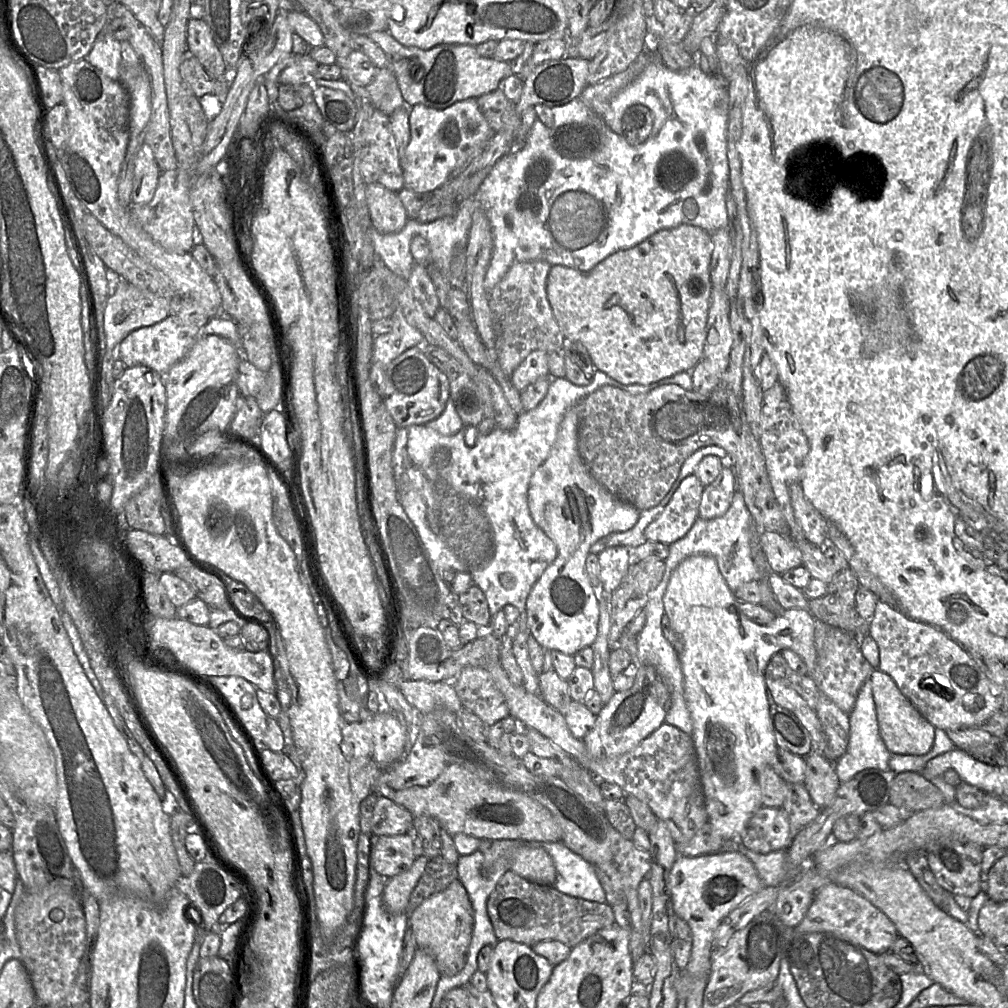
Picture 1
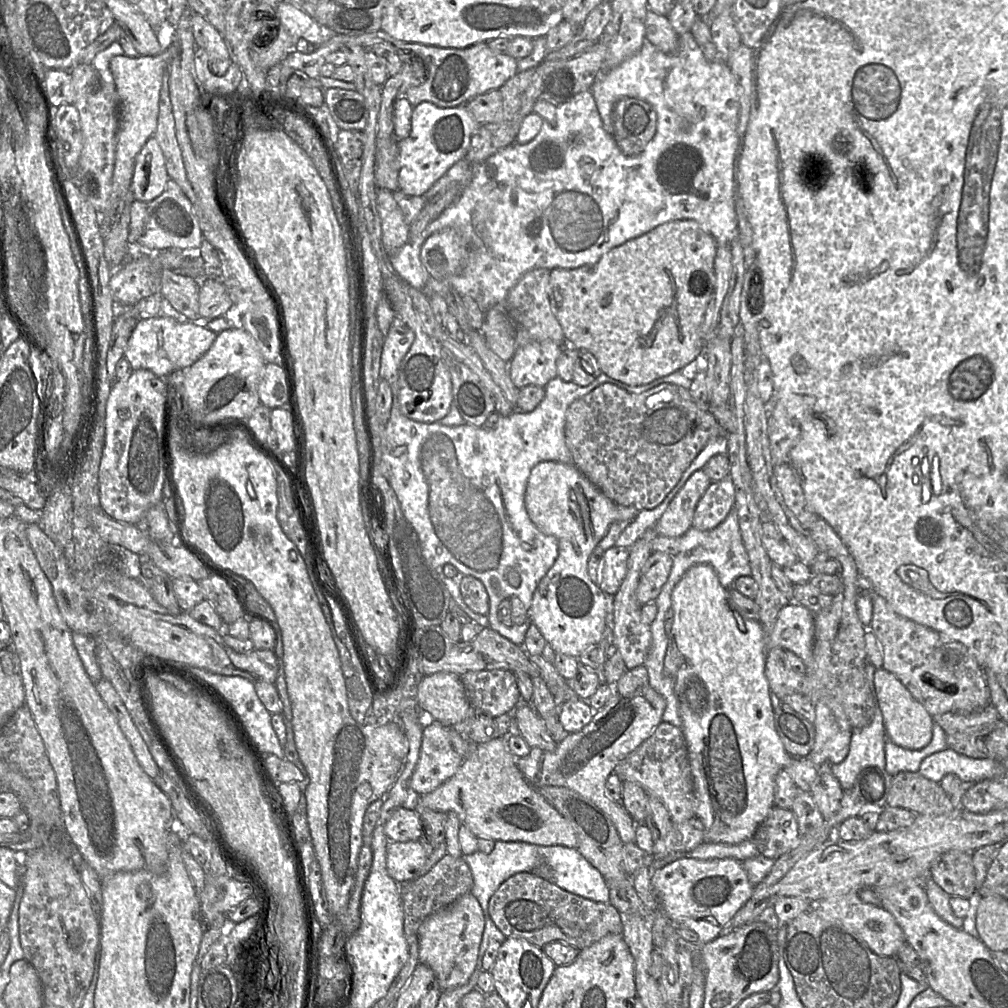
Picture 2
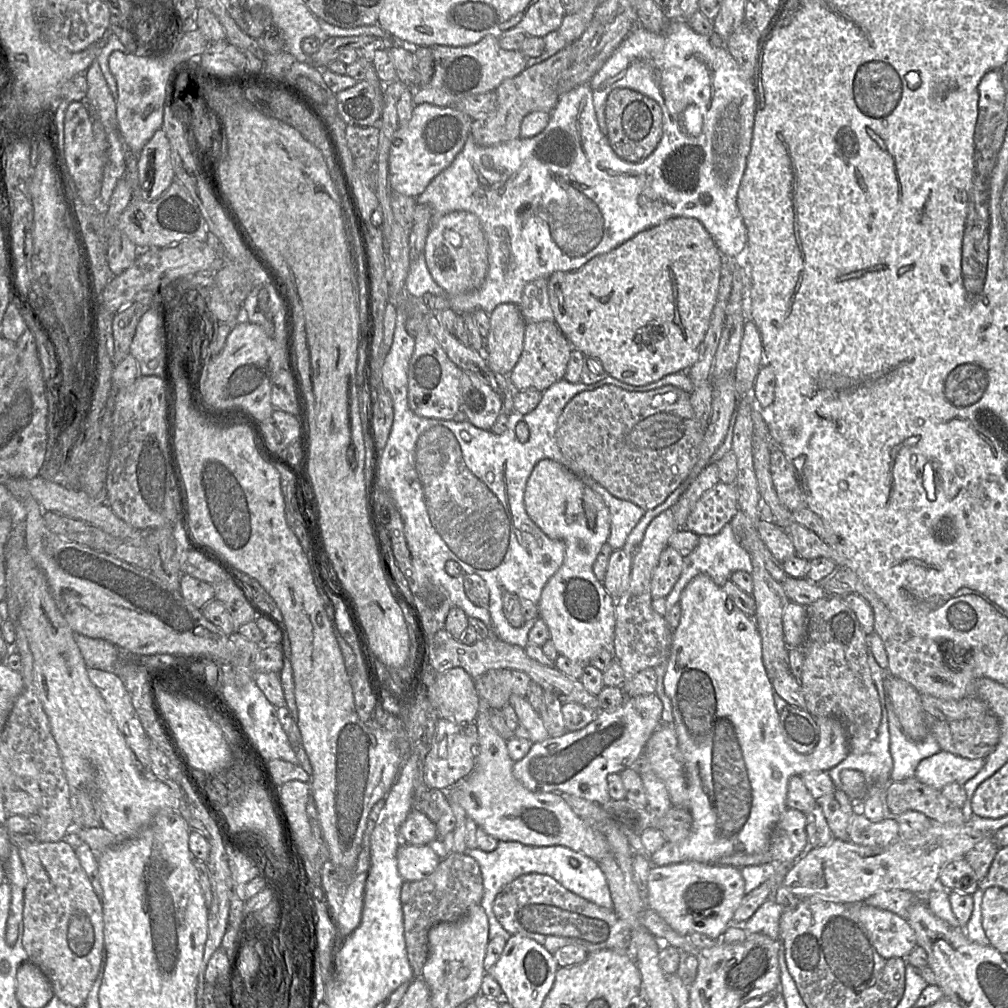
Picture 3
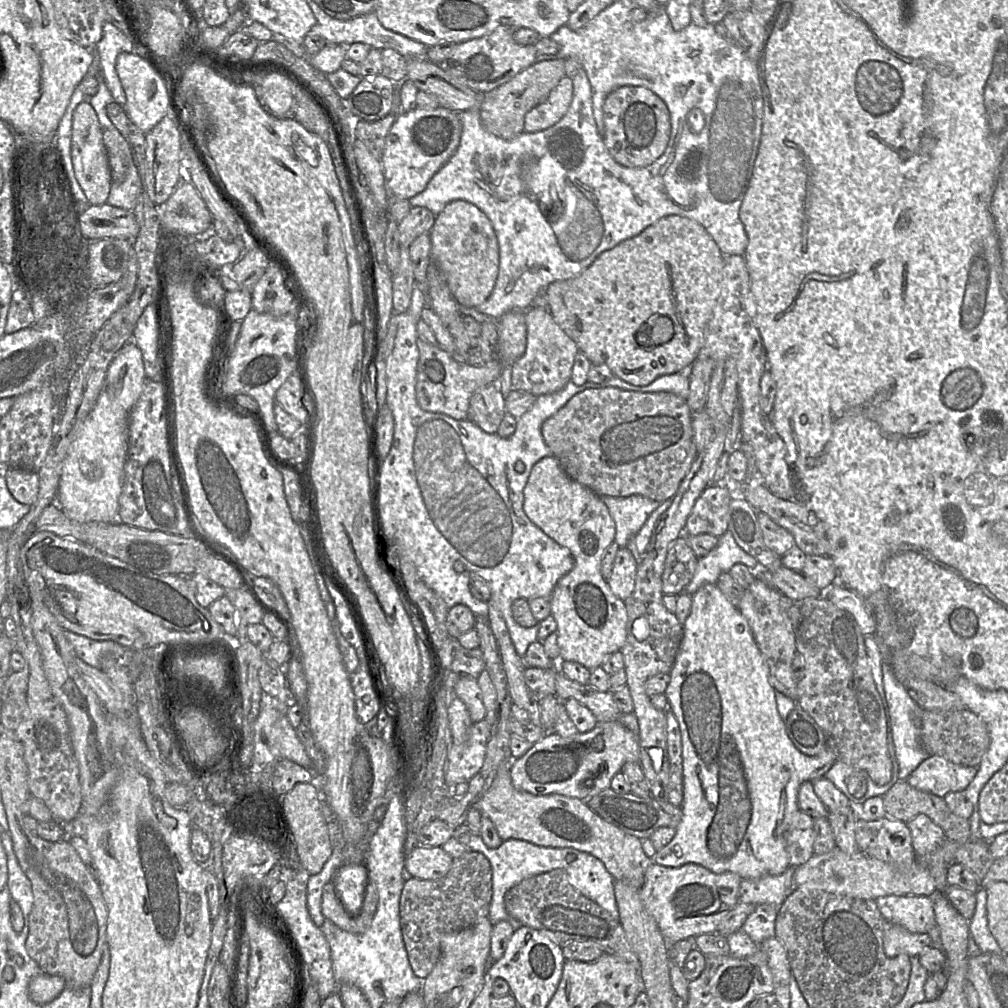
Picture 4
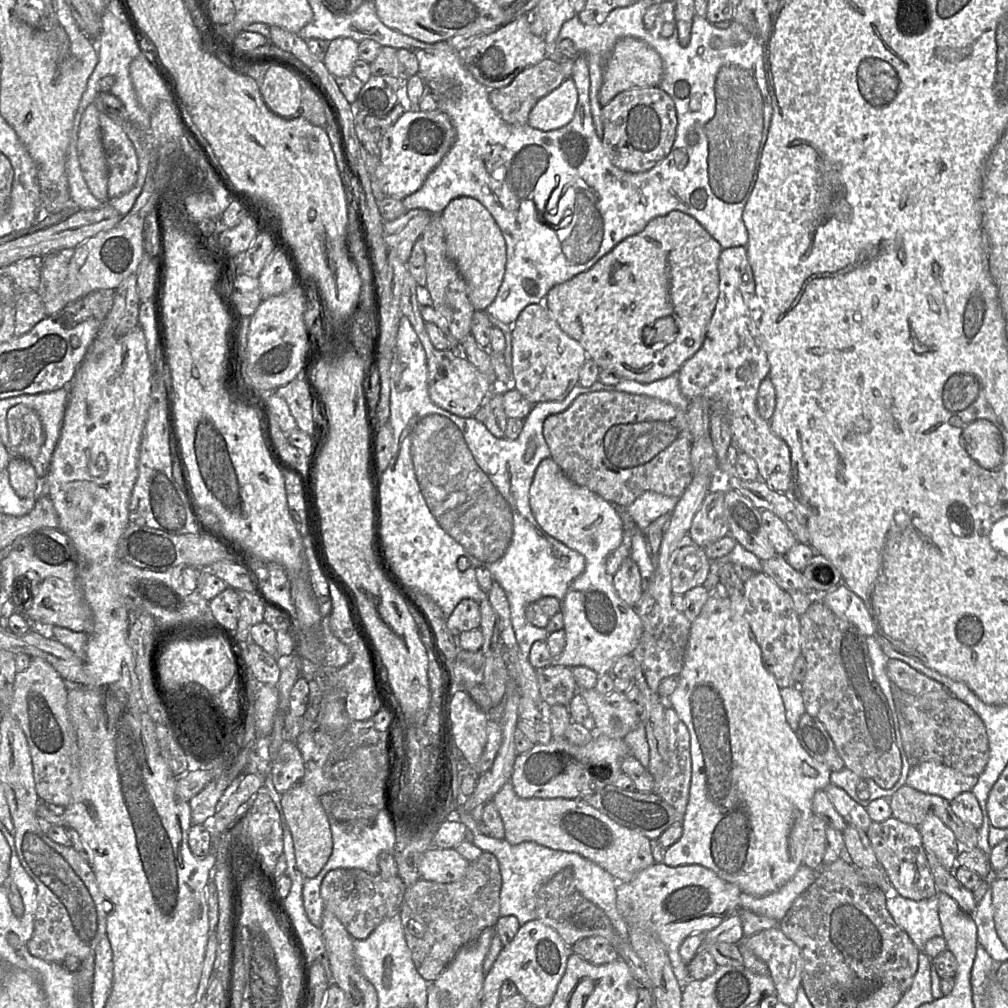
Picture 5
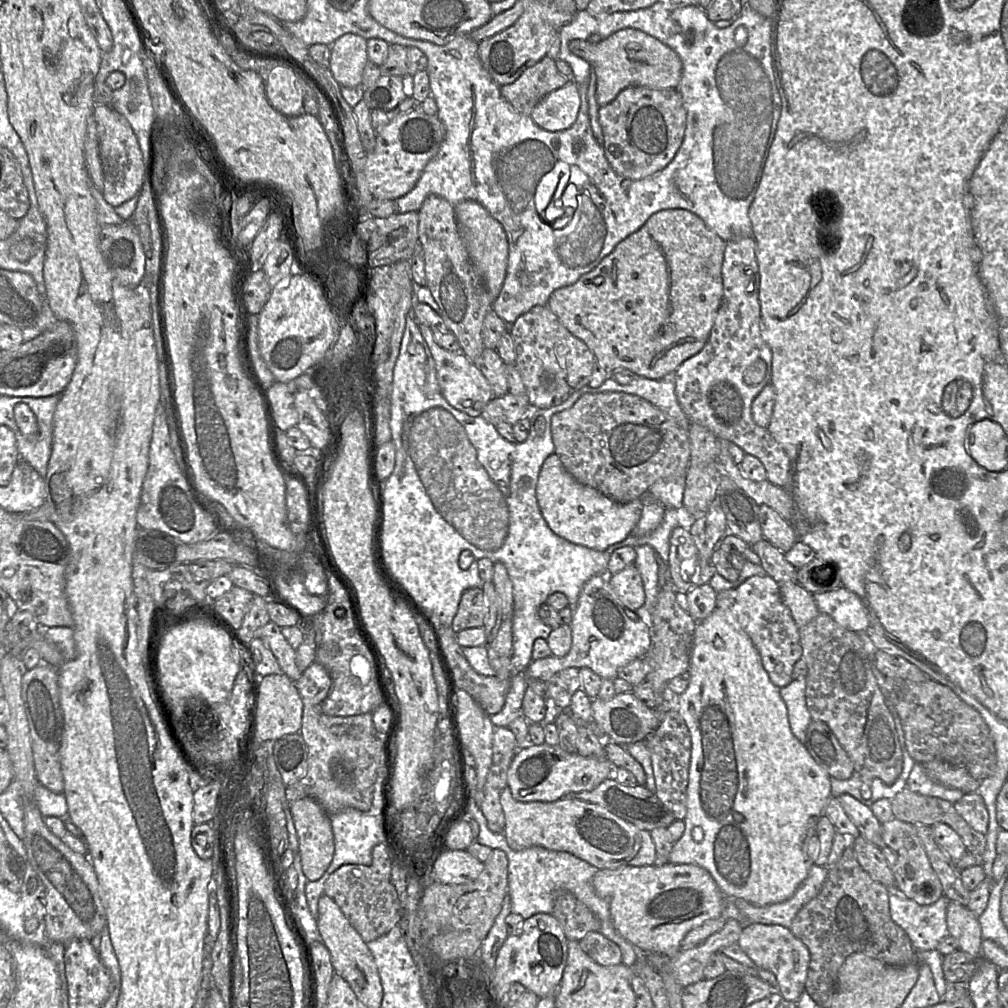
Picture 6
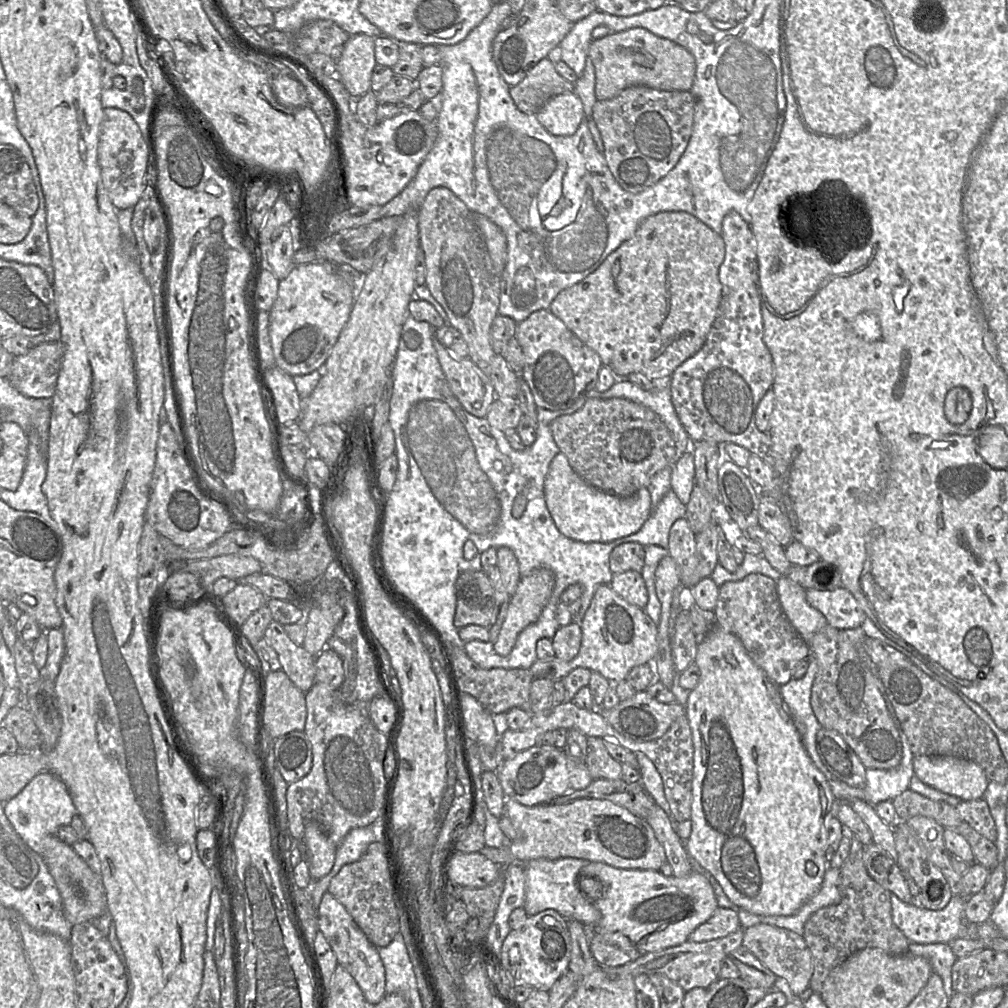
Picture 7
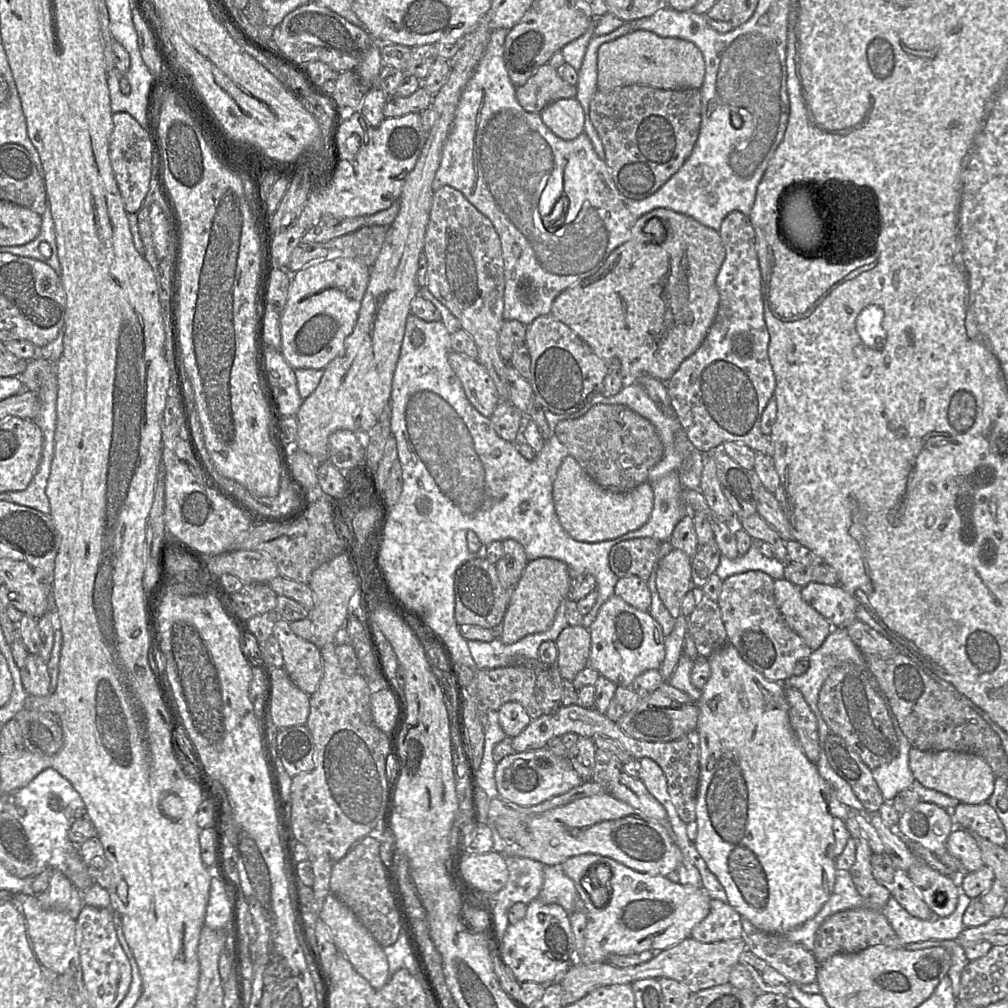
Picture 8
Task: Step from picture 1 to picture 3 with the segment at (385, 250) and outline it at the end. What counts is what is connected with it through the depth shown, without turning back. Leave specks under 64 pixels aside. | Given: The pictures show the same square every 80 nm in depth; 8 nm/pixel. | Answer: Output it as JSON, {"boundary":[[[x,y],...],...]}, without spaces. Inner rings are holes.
{"boundary":[[[424,253],[417,258],[410,258],[410,266],[406,278],[406,290],[408,294],[422,297],[425,294],[435,295],[448,300],[449,295],[432,278],[425,262]]]}

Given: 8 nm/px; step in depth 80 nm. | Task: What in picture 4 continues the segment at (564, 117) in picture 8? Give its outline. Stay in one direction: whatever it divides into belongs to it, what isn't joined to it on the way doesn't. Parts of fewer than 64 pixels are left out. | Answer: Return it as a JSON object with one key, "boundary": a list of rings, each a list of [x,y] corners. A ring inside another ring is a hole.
{"boundary":[[[564,76],[550,92],[547,100],[526,114],[524,132],[540,132],[558,123],[568,111],[572,97],[572,79]]]}

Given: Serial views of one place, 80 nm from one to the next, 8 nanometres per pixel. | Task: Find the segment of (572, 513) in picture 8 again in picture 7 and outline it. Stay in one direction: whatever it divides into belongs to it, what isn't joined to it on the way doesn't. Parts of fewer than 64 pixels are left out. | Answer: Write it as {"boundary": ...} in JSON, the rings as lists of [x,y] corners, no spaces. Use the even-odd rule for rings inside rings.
{"boundary":[[[558,453],[551,461],[544,481],[546,506],[557,529],[566,537],[584,543],[609,543],[636,533],[652,512],[651,495],[647,487],[639,489],[628,497],[619,497],[601,491],[585,482],[569,464],[563,453]]]}

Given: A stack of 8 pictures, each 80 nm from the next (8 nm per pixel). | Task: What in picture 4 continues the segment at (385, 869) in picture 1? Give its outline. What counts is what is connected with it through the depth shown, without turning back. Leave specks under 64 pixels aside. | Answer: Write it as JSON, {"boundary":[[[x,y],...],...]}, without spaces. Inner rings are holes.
{"boundary":[[[417,846],[405,855],[404,870],[408,876],[436,880],[448,873],[452,862],[453,858],[442,847]]]}

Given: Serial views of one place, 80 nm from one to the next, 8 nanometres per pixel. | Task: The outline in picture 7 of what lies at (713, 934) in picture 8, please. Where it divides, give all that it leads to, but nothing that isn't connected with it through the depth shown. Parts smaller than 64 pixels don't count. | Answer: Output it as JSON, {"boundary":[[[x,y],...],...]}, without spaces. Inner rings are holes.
{"boundary":[[[718,906],[713,915],[697,926],[688,937],[691,942],[704,942],[725,937],[741,926],[737,909]]]}

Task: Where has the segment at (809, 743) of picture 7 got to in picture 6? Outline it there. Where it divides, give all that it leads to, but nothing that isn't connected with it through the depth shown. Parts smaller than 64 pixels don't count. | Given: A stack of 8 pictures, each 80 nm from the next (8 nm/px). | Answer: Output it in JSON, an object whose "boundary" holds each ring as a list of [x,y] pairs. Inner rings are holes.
{"boundary":[[[806,677],[793,680],[779,689],[786,705],[788,721],[793,734],[804,744],[806,730],[812,717],[806,705]]]}

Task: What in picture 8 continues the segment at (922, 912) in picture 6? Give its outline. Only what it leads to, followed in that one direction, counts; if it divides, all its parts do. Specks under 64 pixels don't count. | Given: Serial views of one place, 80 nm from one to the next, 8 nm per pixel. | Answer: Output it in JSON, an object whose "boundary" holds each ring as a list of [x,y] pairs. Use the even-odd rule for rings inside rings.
{"boundary":[[[959,894],[954,912],[947,917],[935,916],[930,920],[921,920],[909,914],[891,896],[881,909],[889,924],[899,937],[903,948],[910,943],[928,940],[956,940],[965,929],[963,915],[971,902],[971,898]]]}

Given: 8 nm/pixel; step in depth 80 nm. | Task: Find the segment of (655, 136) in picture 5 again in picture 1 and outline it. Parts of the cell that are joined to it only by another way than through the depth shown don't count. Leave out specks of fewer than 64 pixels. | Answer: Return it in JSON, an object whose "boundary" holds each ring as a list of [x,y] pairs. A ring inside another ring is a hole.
{"boundary":[[[642,104],[630,106],[622,118],[622,135],[632,146],[644,143],[653,128],[653,115],[648,107]]]}

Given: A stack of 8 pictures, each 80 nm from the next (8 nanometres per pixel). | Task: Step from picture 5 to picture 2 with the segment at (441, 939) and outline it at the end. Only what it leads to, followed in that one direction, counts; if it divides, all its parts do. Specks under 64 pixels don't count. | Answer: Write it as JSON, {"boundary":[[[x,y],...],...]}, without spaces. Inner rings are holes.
{"boundary":[[[446,854],[424,875],[400,884],[400,895],[404,911],[404,933],[410,955],[418,955],[418,930],[423,920],[431,913],[440,910],[462,895],[469,893],[473,886],[473,876],[462,857]]]}

